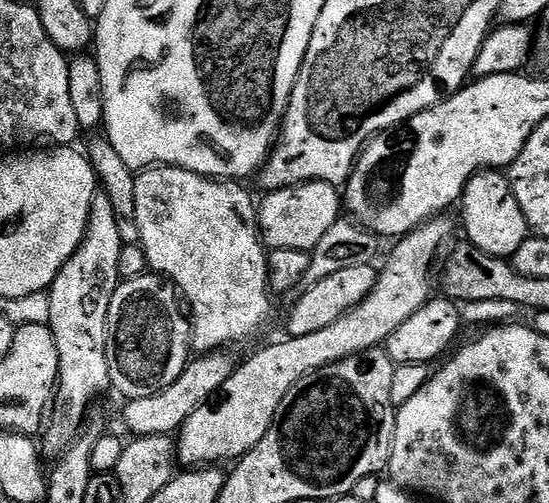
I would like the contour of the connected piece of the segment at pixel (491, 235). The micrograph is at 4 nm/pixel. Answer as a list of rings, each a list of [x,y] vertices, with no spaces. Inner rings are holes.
[[[500,169],[478,170],[469,177],[465,191],[461,194],[460,210],[461,218],[465,221],[464,237],[475,248],[496,258],[512,259],[519,244],[523,244],[523,240],[530,237],[531,231],[523,216],[523,208],[519,208],[509,187],[508,177]]]

